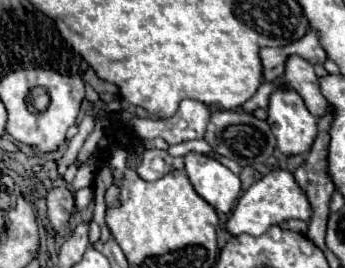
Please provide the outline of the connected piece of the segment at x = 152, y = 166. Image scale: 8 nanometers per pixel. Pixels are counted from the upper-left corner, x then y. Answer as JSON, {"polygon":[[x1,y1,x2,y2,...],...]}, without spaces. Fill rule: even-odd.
{"polygon":[[149,148,145,150,143,154,143,162,139,164,137,168,137,174,147,180,147,182,153,182,153,180,159,180,163,178,165,174,171,172,171,168,183,168,185,158,171,158,165,150,157,150,157,148]]}

